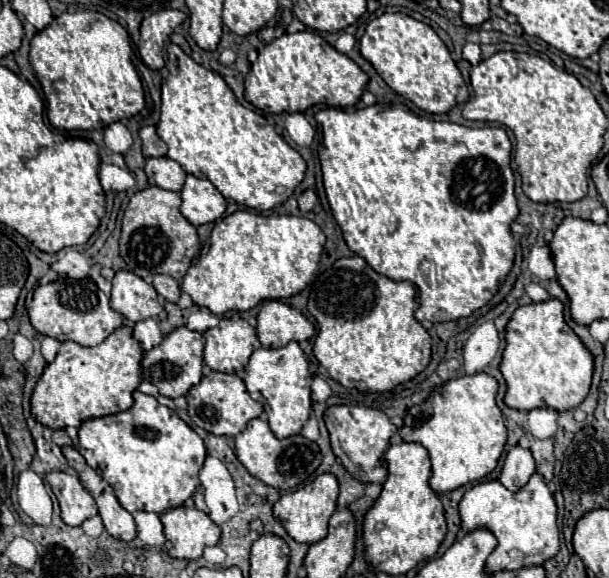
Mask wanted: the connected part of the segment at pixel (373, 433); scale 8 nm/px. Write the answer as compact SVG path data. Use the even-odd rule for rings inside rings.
M340 405L330 407L324 413L324 421L330 433L332 449L342 465L362 483L384 483L388 477L388 467L384 461L384 451L390 447L390 439L396 435L396 425L390 423L388 415L380 409Z

